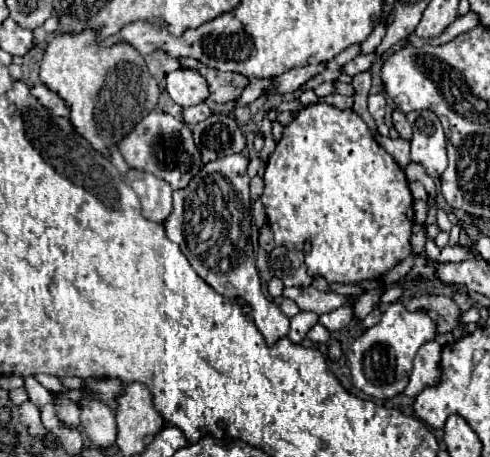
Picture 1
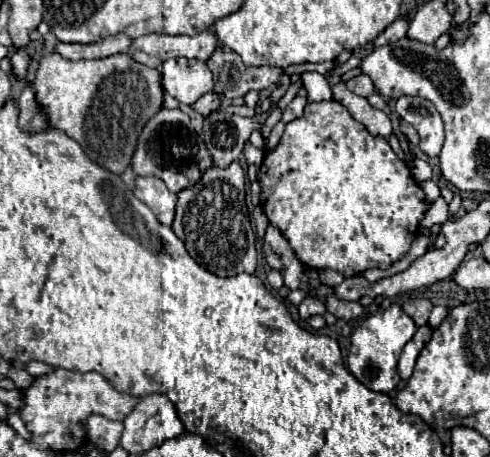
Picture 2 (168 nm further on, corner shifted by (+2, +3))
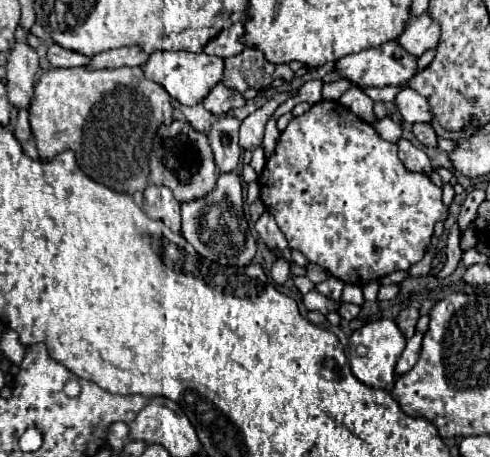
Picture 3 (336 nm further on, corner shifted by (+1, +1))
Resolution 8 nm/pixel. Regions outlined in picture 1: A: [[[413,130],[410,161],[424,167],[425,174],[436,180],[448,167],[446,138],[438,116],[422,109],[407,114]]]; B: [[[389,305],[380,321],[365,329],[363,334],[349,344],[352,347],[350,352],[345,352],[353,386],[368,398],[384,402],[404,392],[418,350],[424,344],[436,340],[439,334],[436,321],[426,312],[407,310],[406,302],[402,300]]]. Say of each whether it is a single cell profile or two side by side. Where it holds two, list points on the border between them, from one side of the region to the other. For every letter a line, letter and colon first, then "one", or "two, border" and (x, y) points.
A: one
B: one

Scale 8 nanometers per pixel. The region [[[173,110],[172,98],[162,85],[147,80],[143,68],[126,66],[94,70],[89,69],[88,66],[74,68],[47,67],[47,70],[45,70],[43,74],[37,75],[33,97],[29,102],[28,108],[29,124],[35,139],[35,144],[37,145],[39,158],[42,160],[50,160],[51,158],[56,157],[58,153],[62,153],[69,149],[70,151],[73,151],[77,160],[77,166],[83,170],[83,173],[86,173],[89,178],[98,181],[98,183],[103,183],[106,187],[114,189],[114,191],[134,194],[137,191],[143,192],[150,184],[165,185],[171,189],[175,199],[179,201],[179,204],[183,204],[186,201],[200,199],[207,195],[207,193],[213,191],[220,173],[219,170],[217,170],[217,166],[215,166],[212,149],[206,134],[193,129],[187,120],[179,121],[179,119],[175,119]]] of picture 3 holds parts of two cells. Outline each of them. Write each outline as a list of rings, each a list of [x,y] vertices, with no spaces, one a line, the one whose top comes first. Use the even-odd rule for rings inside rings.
[[[80,66],[74,68],[50,68],[47,67],[47,70],[43,74],[37,75],[37,82],[34,85],[34,92],[31,101],[29,102],[29,124],[33,137],[35,139],[35,144],[37,145],[39,158],[42,160],[50,160],[53,157],[56,157],[58,153],[69,149],[73,151],[76,160],[77,166],[83,173],[86,173],[89,178],[98,181],[98,183],[103,183],[106,187],[114,189],[114,191],[134,194],[137,191],[143,192],[147,186],[150,185],[148,176],[149,176],[149,154],[153,146],[153,138],[157,134],[157,128],[160,125],[168,125],[171,123],[171,120],[174,118],[172,106],[172,98],[169,96],[169,93],[165,91],[162,85],[159,83],[154,83],[154,81],[147,80],[145,78],[145,73],[141,67],[116,67],[116,68],[106,68],[106,69],[89,69],[88,66]]]
[[[175,118],[168,125],[162,124],[157,128],[149,154],[150,184],[169,187],[179,204],[183,204],[213,191],[219,175],[206,134],[193,129],[187,120]]]

